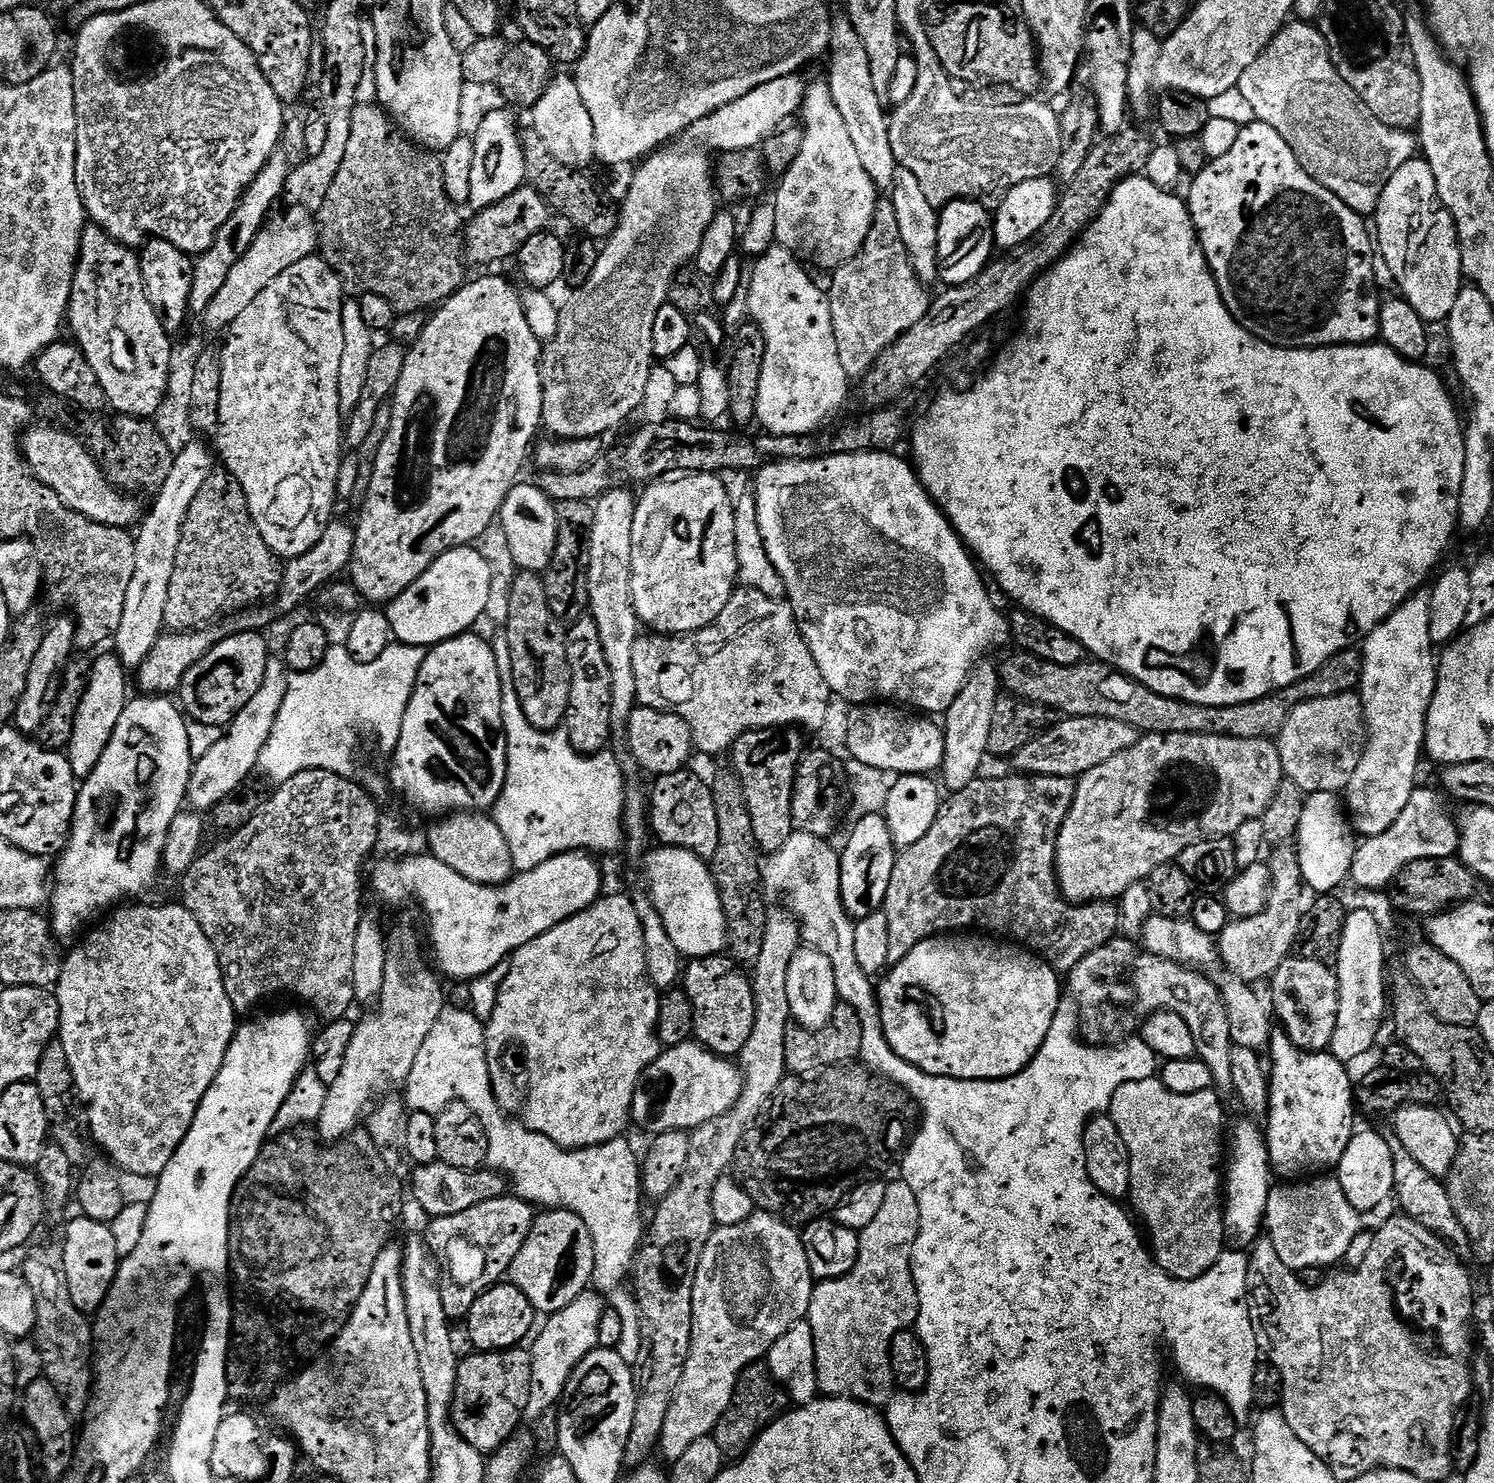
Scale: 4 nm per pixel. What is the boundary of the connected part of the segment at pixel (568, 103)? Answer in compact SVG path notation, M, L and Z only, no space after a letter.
M553 75L546 86L542 98L530 110L534 135L546 142L546 147L562 166L570 166L577 170L588 170L596 160L594 146L594 122L590 119L590 110L586 110L586 102L582 102L582 94L578 94L578 86L571 75Z

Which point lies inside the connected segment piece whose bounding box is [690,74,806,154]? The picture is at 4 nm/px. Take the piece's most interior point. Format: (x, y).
(745, 124)

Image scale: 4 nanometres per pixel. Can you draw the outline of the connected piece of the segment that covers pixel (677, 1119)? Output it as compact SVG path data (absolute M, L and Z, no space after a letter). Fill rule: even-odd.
M699 1042L674 1044L665 1047L658 1059L640 1075L632 1099L631 1123L653 1134L688 1132L702 1126L735 1106L744 1088L742 1073L731 1059L716 1055Z

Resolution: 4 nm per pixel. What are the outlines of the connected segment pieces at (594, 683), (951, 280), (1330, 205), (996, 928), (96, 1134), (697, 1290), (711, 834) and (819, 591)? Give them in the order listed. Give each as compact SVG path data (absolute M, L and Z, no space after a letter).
M585 614L579 620L571 621L566 632L566 658L572 681L563 727L576 752L594 756L609 747L608 739L613 739L614 733L610 706L610 666L606 666L606 654L602 654L602 638L598 635L598 626L594 626L591 615Z
M975 199L955 200L939 209L937 270L945 285L965 284L993 259L993 217Z
M1253 122L1241 127L1238 142L1222 158L1209 160L1200 173L1192 177L1192 189L1187 198L1188 213L1192 216L1192 225L1196 231L1196 239L1212 271L1214 282L1222 294L1222 302L1226 302L1226 310L1250 334L1254 334L1267 344L1279 348L1334 348L1341 344L1371 344L1380 334L1380 301L1381 293L1376 293L1376 264L1374 259L1374 240L1370 228L1364 225L1365 217L1355 213L1330 190L1326 190L1294 158L1294 150L1286 146L1282 134L1270 126Z
M1011 775L992 776L989 780L978 778L974 782L970 782L970 786L966 786L961 792L951 793L941 803L938 818L934 822L934 826L930 826L926 838L914 842L914 846L903 849L897 855L894 874L890 874L890 886L886 890L886 898L882 905L882 910L886 914L886 926L890 928L889 965L902 962L902 958L906 958L906 954L910 954L910 950L914 950L914 946L918 946L930 936L952 934L957 930L983 930L988 934L999 934L1001 937L1011 938L1017 945L1027 948L1030 952L1035 952L1041 960L1051 964L1057 970L1071 970L1083 956L1096 952L1103 944L1109 943L1117 935L1120 928L1120 914L1115 903L1073 904L1060 895L1056 883L1054 871L1056 866L1056 836L1060 833L1062 822L1072 805L1072 799L1076 793L1076 780L1067 776Z
M144 902L133 903L136 904L133 908L117 907L111 913L113 916L101 928L94 929L92 933L89 931L79 941L81 944L69 956L66 956L64 968L60 971L60 980L54 985L54 991L60 1007L58 1042L66 1050L66 1058L70 1061L70 1070L74 1074L76 1094L88 1113L88 1130L91 1139L96 1139L108 1151L105 1152L107 1159L111 1160L117 1169L131 1172L136 1178L140 1176L159 1178L166 1170L170 1158L174 1158L182 1138L186 1138L206 1090L210 1090L214 1078L218 1078L218 1070L222 1070L226 1050L238 1027L238 1013L226 994L218 954L210 938L206 938L202 926L198 926L198 918L194 918L194 914L190 914L190 910L186 910L180 902L176 904L140 903Z
M756 1210L742 1222L713 1228L706 1242L706 1250L702 1250L694 1278L690 1354L686 1358L676 1399L666 1414L666 1423L662 1426L658 1445L659 1454L664 1455L668 1462L682 1458L682 1454L686 1454L686 1450L698 1442L698 1438L706 1438L715 1433L722 1414L726 1414L726 1406L730 1406L734 1398L742 1370L746 1370L750 1364L763 1361L770 1346L774 1346L774 1342L778 1342L778 1338L782 1338L790 1326L807 1317L813 1287L803 1235L773 1212Z
M692 770L655 777L647 809L650 832L661 845L669 848L685 848L701 860L711 861L718 850L718 814L714 811L714 798L707 779L695 776Z
M895 451L855 452L818 456L815 460L772 460L765 463L755 473L757 476L754 495L758 526L762 542L766 546L766 554L770 562L774 562L774 570L778 570L782 578L786 599L791 604L802 634L810 646L810 654L814 654L814 662L818 662L818 670L822 670L822 678L826 678L829 693L851 706L891 702L893 705L907 706L924 714L943 714L948 711L954 698L958 698L962 686L968 681L968 675L981 659L980 652L988 652L999 644L1009 643L1010 624L1006 616L996 609L996 604L984 585L985 577L972 553L953 530L947 516L940 511L940 505L935 504L928 497L928 491L921 486L915 467L907 459L904 461L896 455L900 454Z

